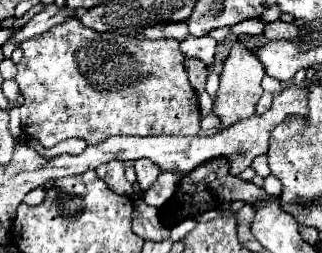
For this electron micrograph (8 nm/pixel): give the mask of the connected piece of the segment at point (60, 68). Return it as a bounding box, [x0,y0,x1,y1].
[16,18,200,148]

